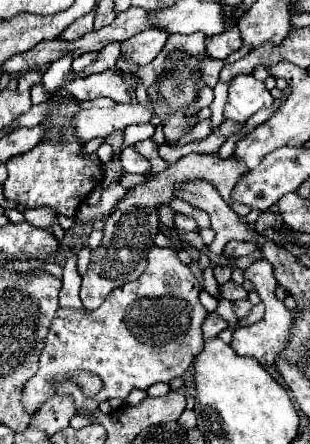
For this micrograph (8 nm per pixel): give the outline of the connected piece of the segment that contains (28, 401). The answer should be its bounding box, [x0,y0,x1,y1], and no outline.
[22,246,208,414]

